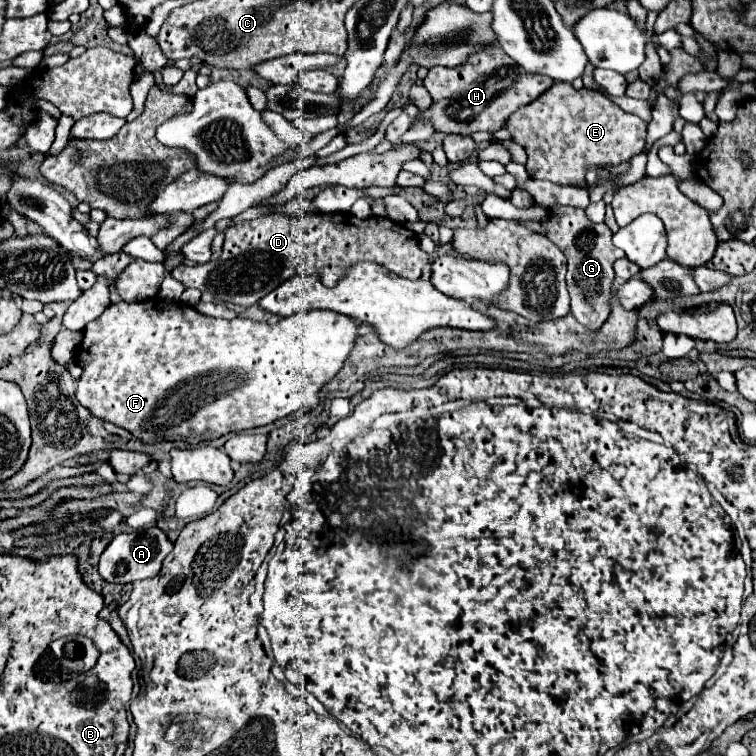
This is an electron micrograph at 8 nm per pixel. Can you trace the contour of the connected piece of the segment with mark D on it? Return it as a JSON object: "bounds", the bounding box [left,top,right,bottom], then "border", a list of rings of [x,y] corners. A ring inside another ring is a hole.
{"bounds":[172,212,428,308],"border":[[[346,212],[306,216],[266,214],[226,228],[220,258],[202,266],[182,264],[172,270],[172,276],[182,282],[184,288],[198,288],[204,300],[230,302],[246,308],[296,274],[320,274],[322,284],[334,286],[336,280],[344,276],[346,268],[358,260],[372,260],[396,276],[418,280],[428,264],[428,254],[420,248],[418,236],[412,230],[390,218],[370,216],[358,220]]]}

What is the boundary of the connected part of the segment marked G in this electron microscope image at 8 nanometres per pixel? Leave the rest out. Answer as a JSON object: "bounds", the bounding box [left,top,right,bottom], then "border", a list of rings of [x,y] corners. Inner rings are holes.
{"bounds":[544,206,624,328],"border":[[[554,206],[556,218],[544,222],[546,236],[564,252],[568,258],[568,292],[572,300],[572,314],[586,328],[600,328],[610,314],[610,296],[614,270],[612,264],[624,256],[620,248],[612,244],[612,230],[606,224],[594,224],[586,218],[584,210],[572,206]]]}

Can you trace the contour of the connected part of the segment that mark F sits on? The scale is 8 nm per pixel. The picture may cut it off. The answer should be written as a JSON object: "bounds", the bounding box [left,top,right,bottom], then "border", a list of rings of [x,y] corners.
{"bounds":[76,298,358,444],"border":[[[150,298],[144,302],[110,304],[102,316],[84,328],[84,340],[76,360],[84,368],[76,398],[94,416],[110,420],[130,430],[142,442],[188,440],[192,444],[218,438],[228,432],[240,432],[270,424],[298,410],[318,406],[318,390],[334,378],[350,356],[358,322],[332,310],[310,310],[286,316],[276,324],[250,318],[208,318],[182,302],[164,302]]]}

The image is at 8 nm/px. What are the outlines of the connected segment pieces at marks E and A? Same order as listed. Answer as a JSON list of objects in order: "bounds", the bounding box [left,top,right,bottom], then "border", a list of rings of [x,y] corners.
[{"bounds":[506,82,646,186],"border":[[[554,82],[554,86],[548,88],[534,102],[516,110],[508,118],[506,130],[512,134],[512,140],[522,144],[522,148],[526,150],[530,178],[548,180],[560,186],[584,184],[586,172],[600,172],[606,170],[606,166],[618,166],[622,162],[628,162],[632,156],[640,154],[646,144],[646,122],[642,118],[624,112],[600,90],[576,90],[568,82]]]},{"bounds":[98,526,172,584],"border":[[[150,526],[138,532],[120,532],[102,552],[100,562],[98,562],[98,572],[106,582],[116,582],[116,584],[152,578],[160,572],[162,560],[164,556],[168,556],[170,550],[172,550],[172,542],[164,534],[164,530],[160,530],[158,526]]]}]

